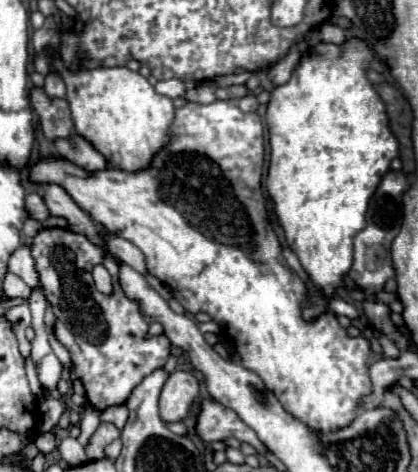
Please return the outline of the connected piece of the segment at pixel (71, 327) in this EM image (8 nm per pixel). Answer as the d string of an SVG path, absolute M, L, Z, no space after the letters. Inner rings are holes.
M51 227L51 229L41 229L35 237L33 237L33 249L31 255L35 257L37 263L37 271L41 277L41 287L43 293L47 297L47 301L53 305L55 315L57 315L57 323L53 327L55 337L67 347L67 351L71 353L71 359L75 363L75 371L85 387L87 399L93 407L97 407L99 411L113 407L113 405L123 405L127 401L127 397L131 395L131 391L141 383L143 377L147 377L149 373L153 373L155 369L161 369L171 353L171 343L165 335L157 335L153 339L145 339L145 333L149 331L149 323L143 317L139 303L129 299L121 285L119 285L119 267L121 263L117 261L115 255L111 255L109 251L105 251L101 245L95 245L93 241L89 241L85 235L81 233L73 233L71 229L59 229L59 227ZM95 265L103 265L111 277L113 277L113 295L103 295L95 289L95 281L93 281L93 267Z

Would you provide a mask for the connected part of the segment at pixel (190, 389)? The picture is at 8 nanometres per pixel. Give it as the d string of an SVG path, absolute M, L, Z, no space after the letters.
M173 371L165 381L159 397L159 415L165 423L181 421L195 397L199 395L199 383L189 371Z

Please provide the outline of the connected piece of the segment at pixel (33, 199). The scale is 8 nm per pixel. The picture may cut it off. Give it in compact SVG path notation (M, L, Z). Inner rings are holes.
M39 193L27 195L27 213L31 219L37 219L37 221L43 221L49 217L49 209L47 209L45 201L39 197Z

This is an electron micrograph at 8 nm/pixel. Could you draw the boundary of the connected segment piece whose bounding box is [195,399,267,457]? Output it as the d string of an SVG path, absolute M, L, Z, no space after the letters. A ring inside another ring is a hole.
M203 399L201 401L201 409L197 413L197 423L195 423L195 433L205 441L223 441L223 439L237 439L241 443L249 443L257 449L259 455L267 455L267 447L265 443L255 435L255 431L251 427L247 427L239 415L217 403L215 399Z

